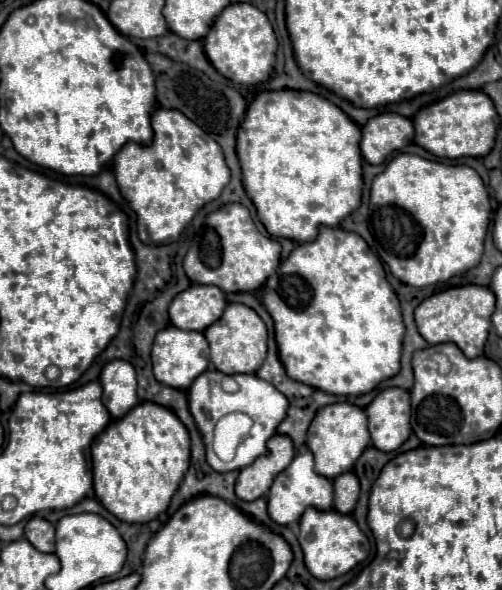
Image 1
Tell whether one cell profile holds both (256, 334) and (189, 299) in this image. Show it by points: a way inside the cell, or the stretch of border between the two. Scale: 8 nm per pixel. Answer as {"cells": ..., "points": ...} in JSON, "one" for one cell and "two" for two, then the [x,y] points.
{"cells":"two","points":[[204,333],[204,330],[206,330],[206,328],[208,328],[209,325],[215,324],[222,317],[222,314],[226,309],[227,303]]}

